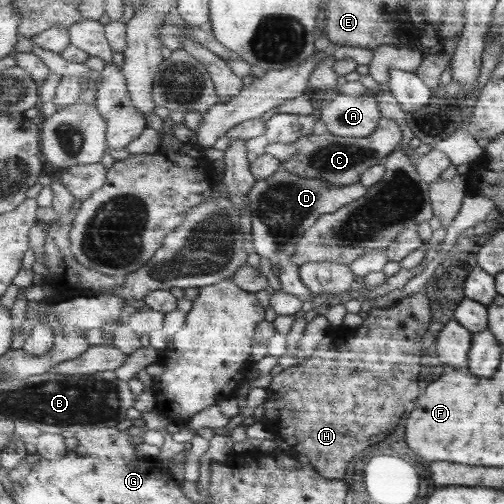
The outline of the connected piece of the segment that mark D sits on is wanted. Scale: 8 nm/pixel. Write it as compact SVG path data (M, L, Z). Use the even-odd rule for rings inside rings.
M288 169L277 170L270 177L255 183L248 196L252 215L253 248L260 257L270 260L272 266L282 266L282 271L278 276L280 291L292 294L302 301L314 298L313 292L310 292L300 281L298 267L289 262L296 249L297 239L304 234L306 229L316 223L319 216L335 213L342 206L365 196L367 190L368 188L359 182L348 185L330 185L322 179L302 177Z

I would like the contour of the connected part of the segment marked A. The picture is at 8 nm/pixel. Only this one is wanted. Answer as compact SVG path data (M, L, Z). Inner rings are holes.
M339 93L320 112L320 120L336 136L364 138L372 135L382 118L379 102L371 96Z

